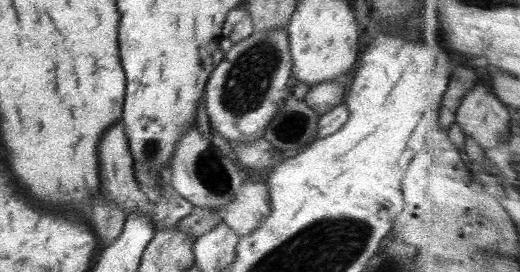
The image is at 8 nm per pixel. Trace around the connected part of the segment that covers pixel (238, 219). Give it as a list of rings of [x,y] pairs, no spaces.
[[[245,180],[235,199],[222,210],[223,222],[241,238],[253,233],[270,211],[267,185]]]

